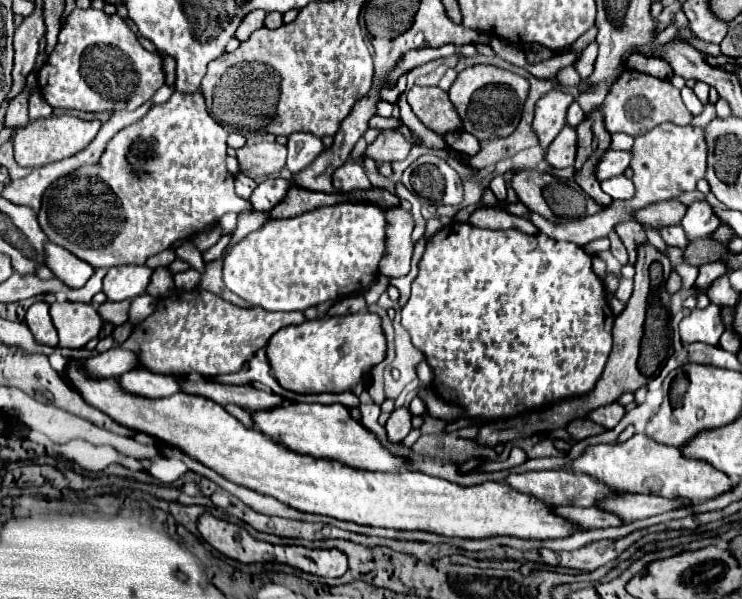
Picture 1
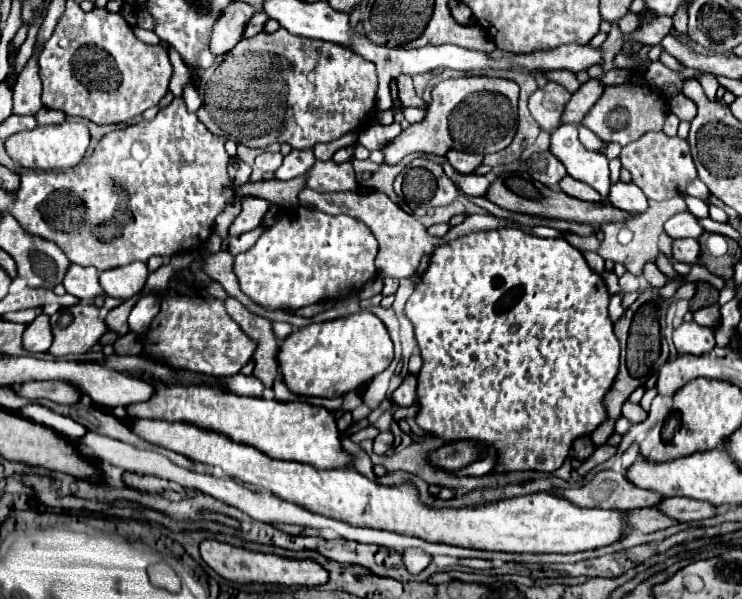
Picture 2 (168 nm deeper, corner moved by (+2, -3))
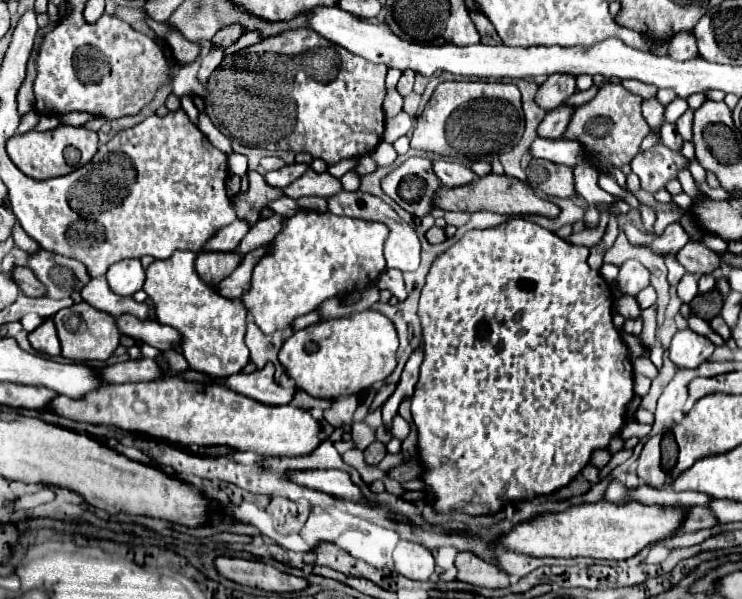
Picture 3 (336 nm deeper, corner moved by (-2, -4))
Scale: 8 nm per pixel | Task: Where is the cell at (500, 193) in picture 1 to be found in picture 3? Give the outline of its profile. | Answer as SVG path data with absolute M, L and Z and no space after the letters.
M438 159L438 161L432 161L432 169L444 187L460 187L476 179L472 169L462 163L450 163L450 161Z

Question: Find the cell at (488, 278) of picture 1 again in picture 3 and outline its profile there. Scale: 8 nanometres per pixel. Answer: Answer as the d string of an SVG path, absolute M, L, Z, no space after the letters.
M512 217L492 229L468 231L448 251L444 251L426 277L426 285L420 295L420 321L424 339L424 361L420 367L420 379L412 395L412 417L418 427L418 463L422 465L420 479L424 481L424 493L432 497L436 513L466 513L466 515L494 515L510 503L534 499L538 495L550 495L556 489L566 487L574 477L590 463L592 451L608 449L610 439L624 427L628 403L634 397L634 371L628 359L628 347L612 323L612 291L588 263L588 247L572 245L556 233L530 223L522 217Z

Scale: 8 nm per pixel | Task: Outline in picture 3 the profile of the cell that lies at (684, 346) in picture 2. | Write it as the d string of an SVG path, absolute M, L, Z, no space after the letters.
M690 329L678 331L668 347L670 361L680 369L696 369L700 363L708 361L714 351L714 343Z

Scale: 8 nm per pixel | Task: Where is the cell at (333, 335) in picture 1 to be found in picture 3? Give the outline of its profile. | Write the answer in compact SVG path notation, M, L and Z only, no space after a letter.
M366 309L350 317L324 319L294 331L284 341L278 359L298 389L312 397L336 399L382 383L396 367L396 351L398 335L392 321L374 309Z

